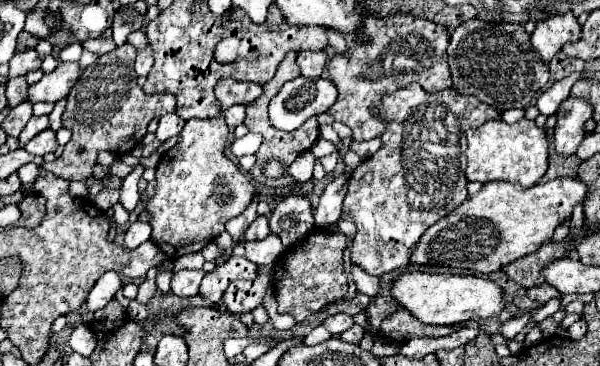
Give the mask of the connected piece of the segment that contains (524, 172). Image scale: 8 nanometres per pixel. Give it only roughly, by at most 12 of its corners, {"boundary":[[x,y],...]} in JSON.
{"boundary":[[534,120],[468,130],[466,178],[530,188],[548,168]]}

